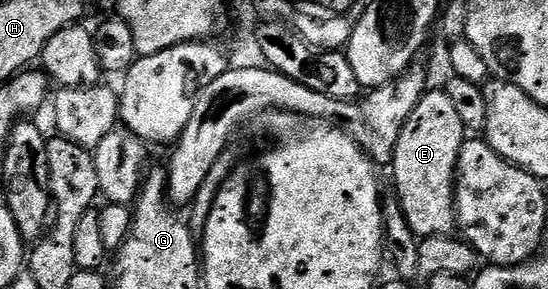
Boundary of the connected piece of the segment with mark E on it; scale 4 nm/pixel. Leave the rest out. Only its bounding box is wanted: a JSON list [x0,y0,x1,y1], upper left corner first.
[390,90,466,237]

